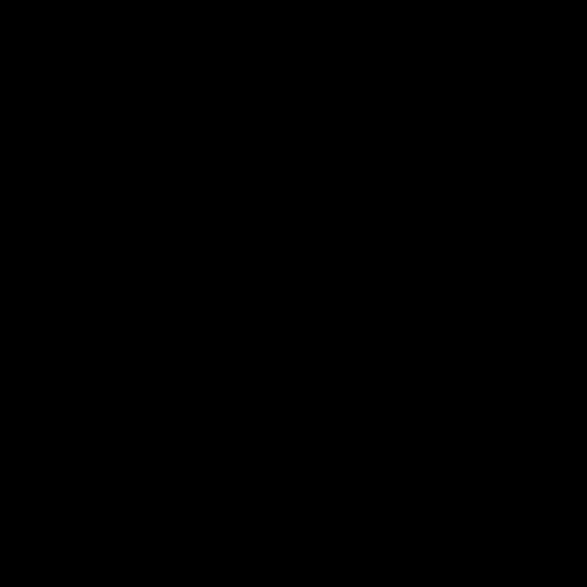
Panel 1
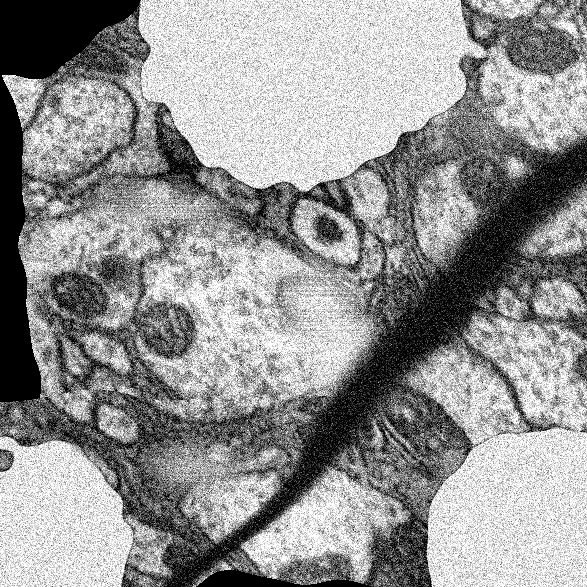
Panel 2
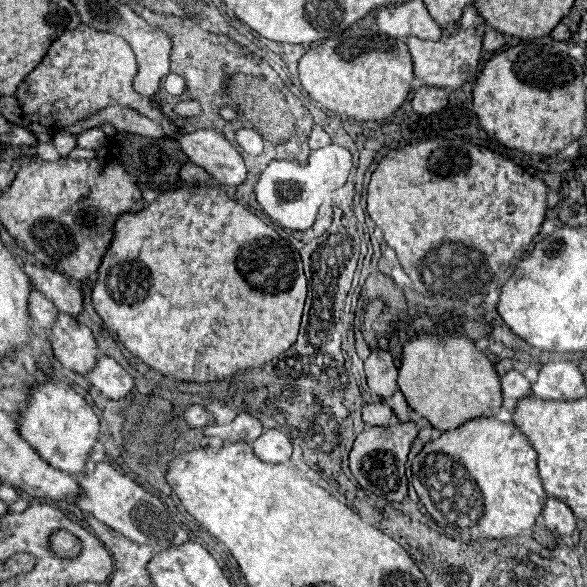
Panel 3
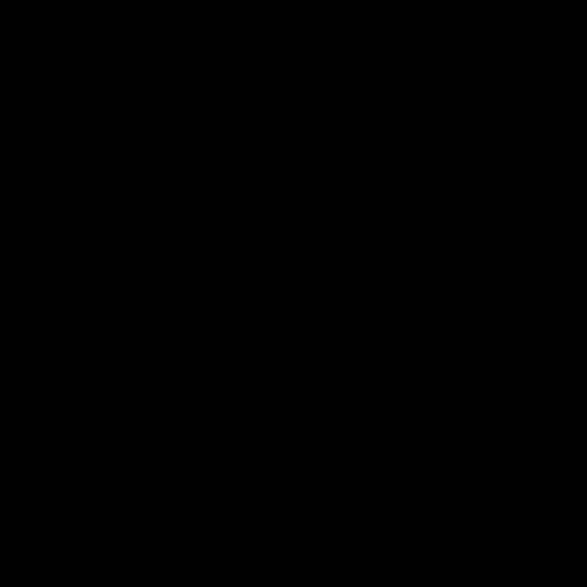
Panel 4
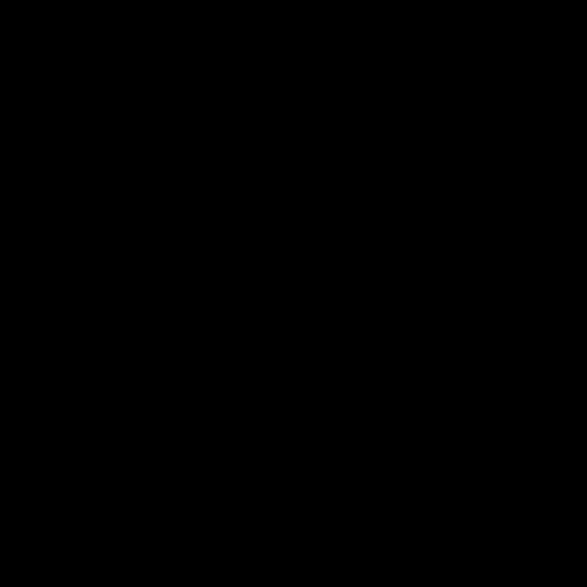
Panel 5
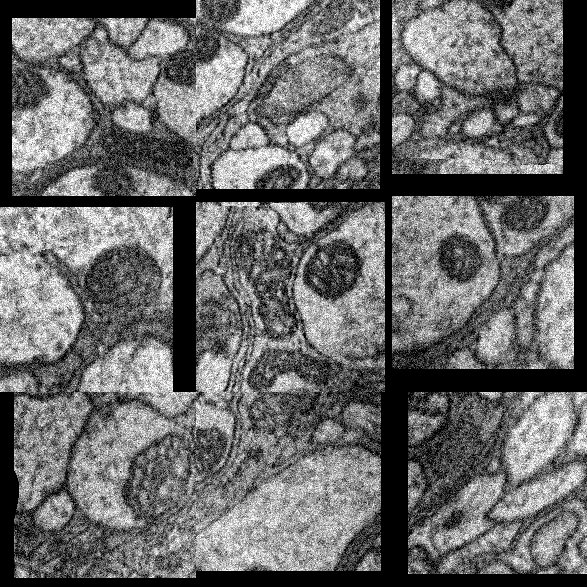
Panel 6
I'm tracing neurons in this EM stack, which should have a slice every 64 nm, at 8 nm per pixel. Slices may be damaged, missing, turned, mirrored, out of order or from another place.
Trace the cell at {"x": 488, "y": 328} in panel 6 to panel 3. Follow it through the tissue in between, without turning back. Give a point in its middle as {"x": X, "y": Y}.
{"x": 72, "y": 345}

